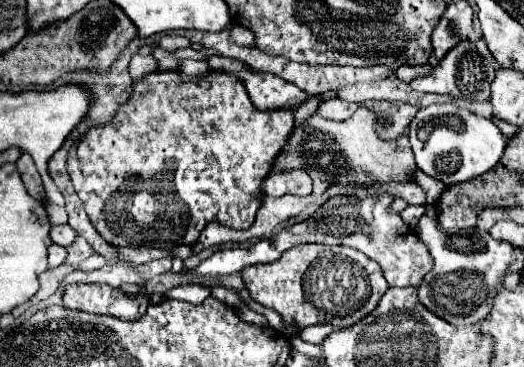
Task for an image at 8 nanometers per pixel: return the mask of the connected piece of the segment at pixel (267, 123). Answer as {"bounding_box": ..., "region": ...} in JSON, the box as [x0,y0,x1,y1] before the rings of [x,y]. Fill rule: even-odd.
{"bounding_box":[67,72,293,248],"region":[[[153,72],[149,76],[143,76],[141,80],[135,80],[135,96],[123,108],[115,114],[115,120],[107,122],[107,126],[91,128],[81,142],[77,142],[67,160],[67,172],[73,180],[75,192],[85,204],[87,216],[95,230],[113,246],[153,246],[153,248],[173,248],[179,244],[195,244],[201,230],[209,222],[219,222],[223,226],[229,226],[233,230],[247,230],[255,222],[255,214],[263,202],[263,180],[269,176],[269,170],[283,150],[289,132],[293,130],[293,112],[291,110],[275,110],[275,112],[259,112],[243,88],[243,82],[237,76],[225,76],[225,72],[209,72],[207,76],[187,76],[183,72]],[[155,234],[173,234],[175,240],[155,240]]]}

